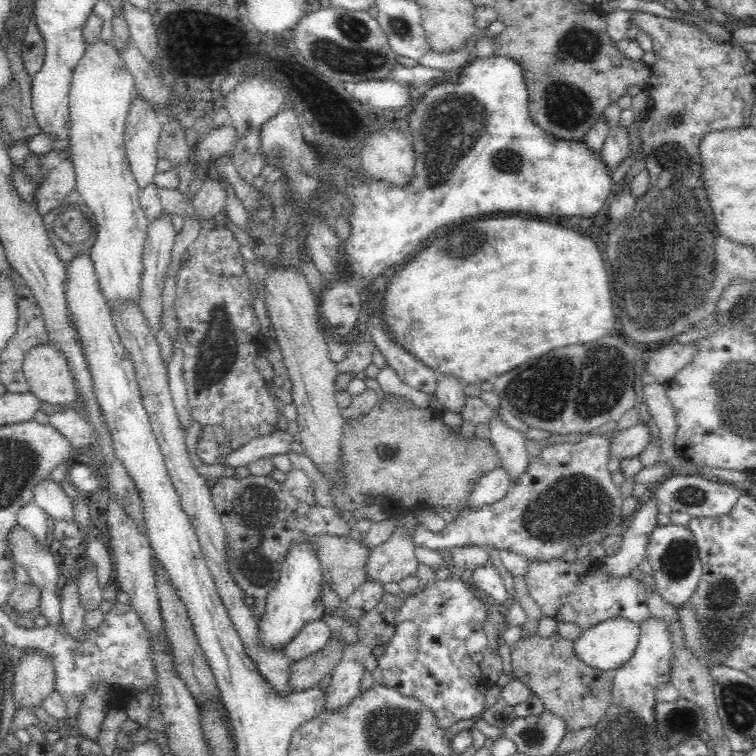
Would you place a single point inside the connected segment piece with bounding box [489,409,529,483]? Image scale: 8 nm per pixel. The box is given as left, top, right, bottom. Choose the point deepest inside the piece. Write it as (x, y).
(511, 444)

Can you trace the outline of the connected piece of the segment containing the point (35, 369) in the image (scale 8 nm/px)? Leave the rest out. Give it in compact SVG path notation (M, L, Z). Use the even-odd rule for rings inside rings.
M50 342L30 348L23 360L29 392L41 402L72 406L78 400L71 365Z

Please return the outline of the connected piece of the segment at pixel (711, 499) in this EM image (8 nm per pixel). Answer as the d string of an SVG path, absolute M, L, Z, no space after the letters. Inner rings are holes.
M673 474L661 481L661 485L654 492L654 498L670 506L672 510L684 512L691 517L718 517L729 514L742 491L742 486L708 480L699 474Z

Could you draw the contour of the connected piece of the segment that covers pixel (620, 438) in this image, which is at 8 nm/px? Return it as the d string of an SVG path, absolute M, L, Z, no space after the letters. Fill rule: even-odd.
M640 423L619 432L610 444L610 456L618 460L640 455L652 440L652 423Z

